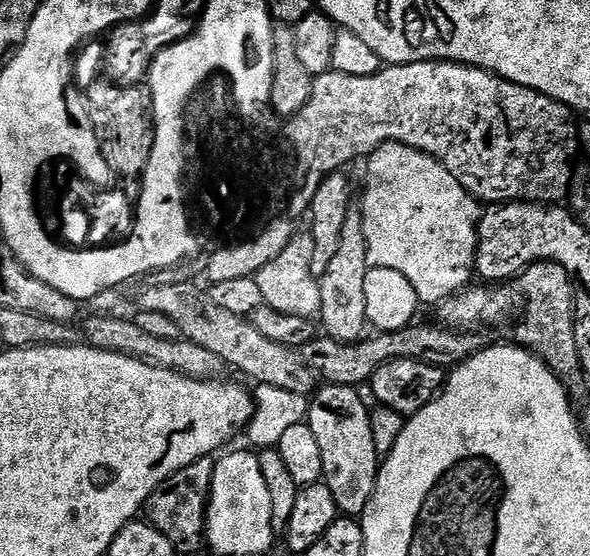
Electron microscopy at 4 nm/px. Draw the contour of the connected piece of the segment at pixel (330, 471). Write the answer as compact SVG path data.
M323 385L310 396L310 407L305 422L313 429L317 437L317 446L321 448L321 465L323 466L322 482L333 493L333 501L340 513L347 517L362 516L363 510L375 492L377 477L381 466L381 457L377 445L373 445L373 429L369 429L371 412L368 404L363 404L360 392L353 387L332 387Z

